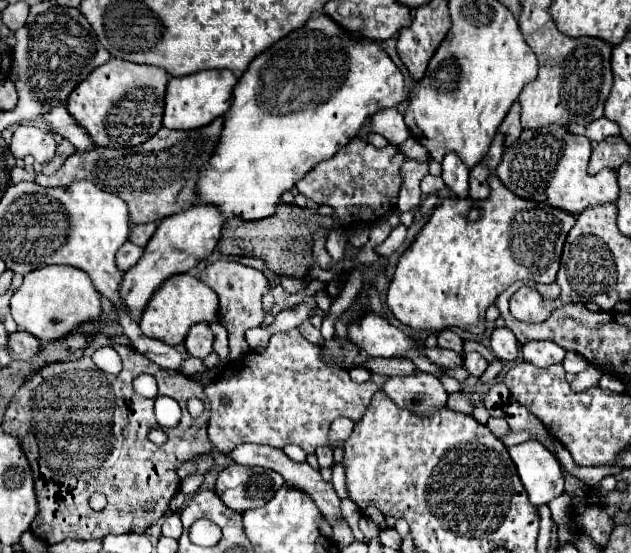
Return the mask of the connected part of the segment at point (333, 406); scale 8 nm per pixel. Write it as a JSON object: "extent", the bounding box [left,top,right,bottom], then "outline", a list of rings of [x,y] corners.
{"extent":[205,329,379,453],"outline":[[[299,329],[275,333],[269,339],[269,345],[261,353],[247,353],[241,359],[235,359],[227,365],[227,373],[221,373],[211,385],[205,387],[205,393],[211,401],[211,421],[209,421],[209,439],[213,445],[227,453],[241,443],[261,443],[283,449],[285,445],[299,445],[305,453],[315,453],[315,447],[329,445],[329,427],[337,417],[349,417],[351,421],[361,421],[371,397],[377,393],[379,385],[375,381],[355,383],[349,373],[341,367],[327,367],[319,359],[319,345],[311,345]]]}

